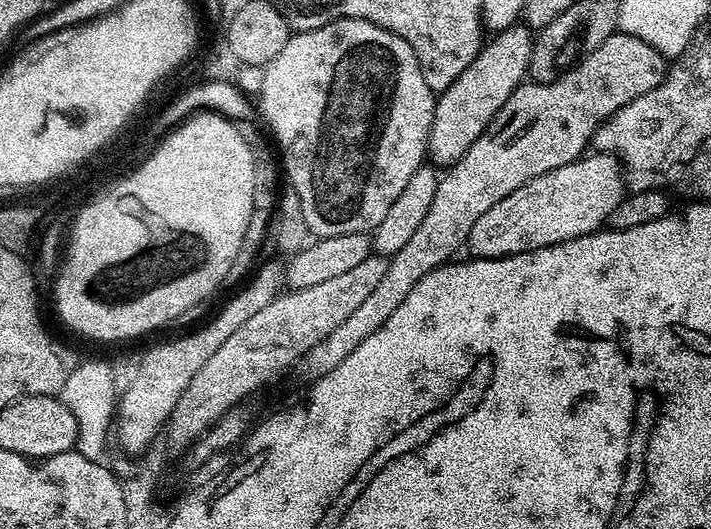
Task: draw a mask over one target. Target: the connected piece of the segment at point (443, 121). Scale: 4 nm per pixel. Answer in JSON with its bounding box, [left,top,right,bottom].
[427,27,533,166]

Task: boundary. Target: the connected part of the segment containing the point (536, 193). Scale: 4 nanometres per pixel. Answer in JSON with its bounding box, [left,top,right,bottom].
[467,151,625,260]

